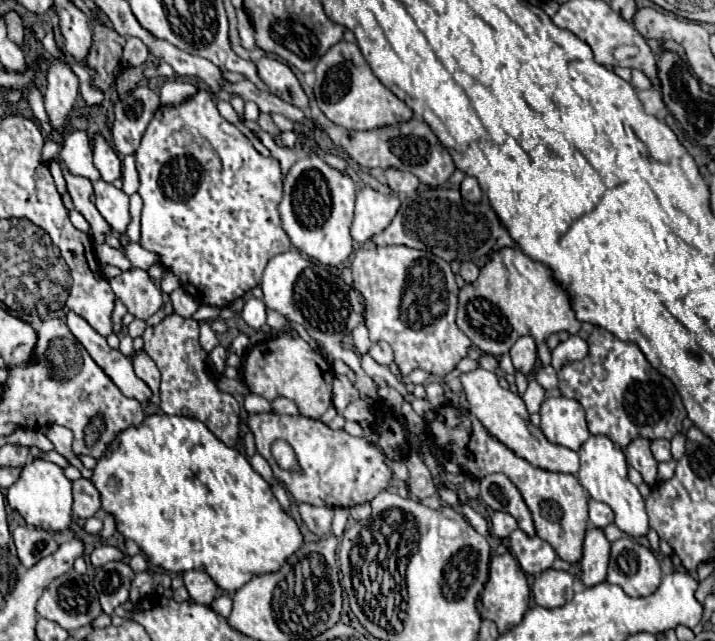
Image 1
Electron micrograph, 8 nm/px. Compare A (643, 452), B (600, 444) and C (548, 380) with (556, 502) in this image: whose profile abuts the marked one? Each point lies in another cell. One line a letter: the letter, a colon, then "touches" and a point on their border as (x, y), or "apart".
A: apart
B: touches (582, 486)
C: apart

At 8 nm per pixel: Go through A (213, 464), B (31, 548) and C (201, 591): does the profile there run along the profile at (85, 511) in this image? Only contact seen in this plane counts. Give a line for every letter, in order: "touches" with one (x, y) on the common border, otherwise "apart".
A: touches (98, 493)
B: apart
C: apart

